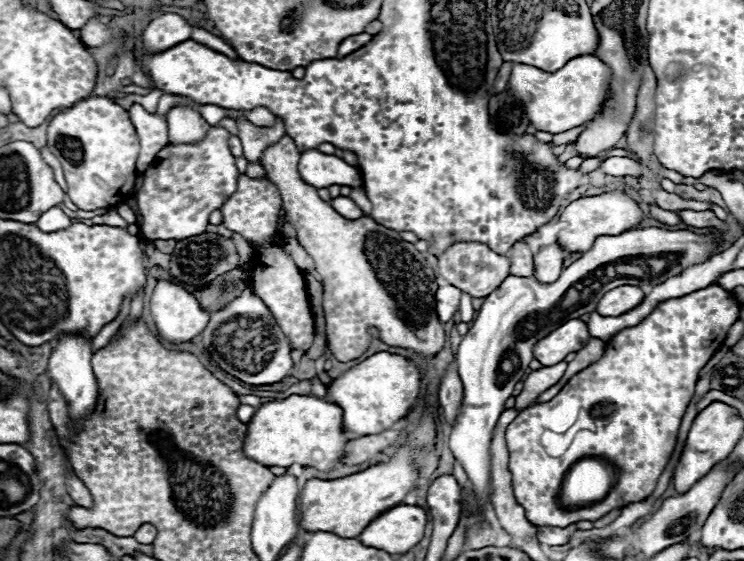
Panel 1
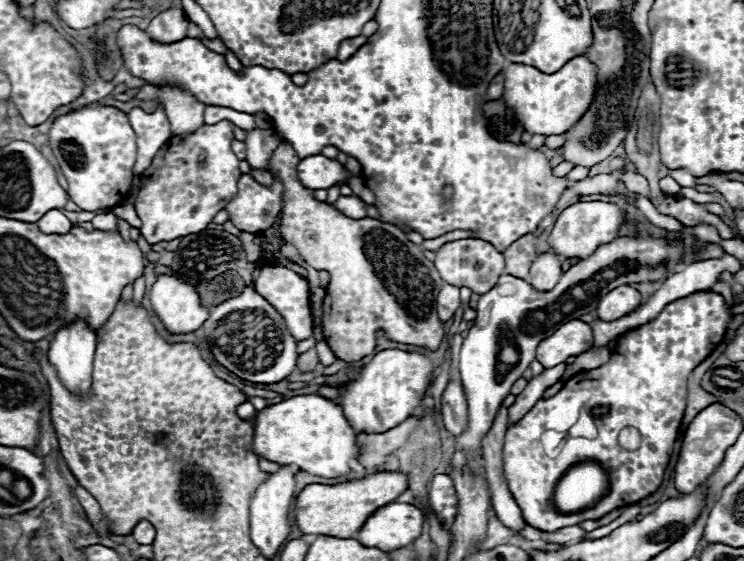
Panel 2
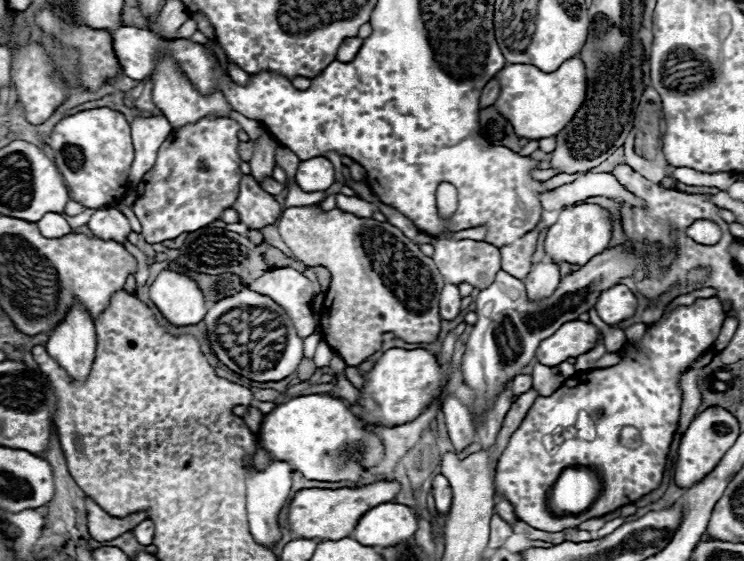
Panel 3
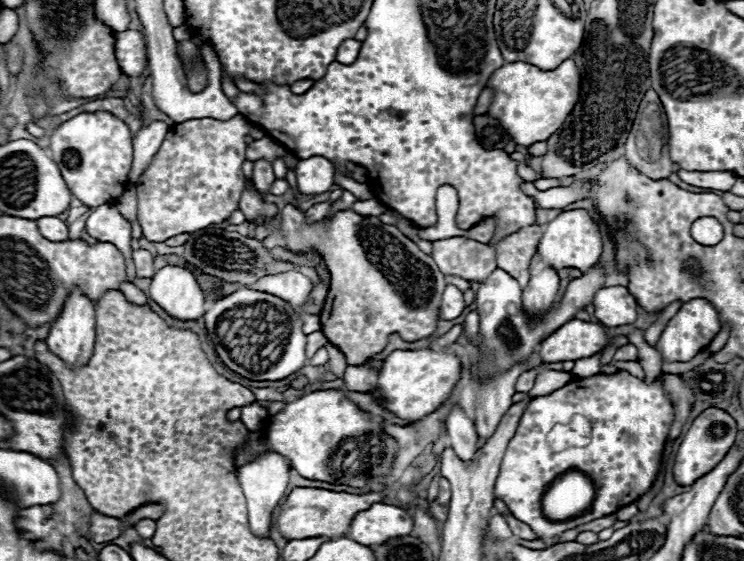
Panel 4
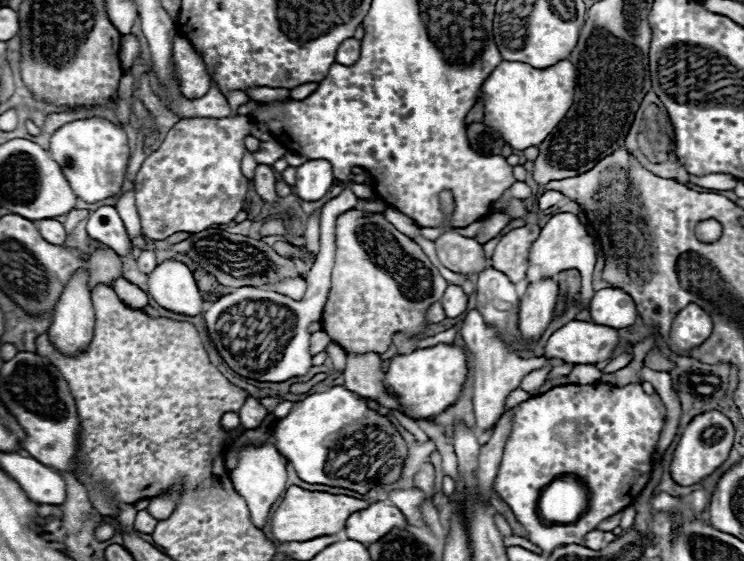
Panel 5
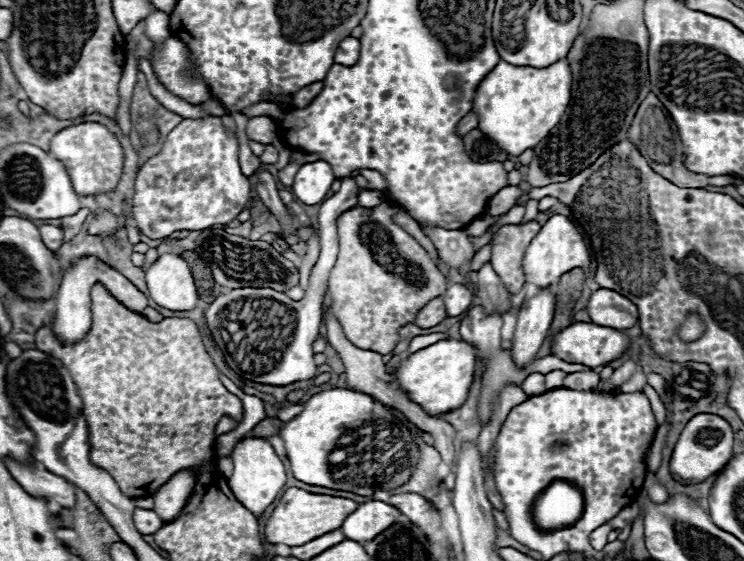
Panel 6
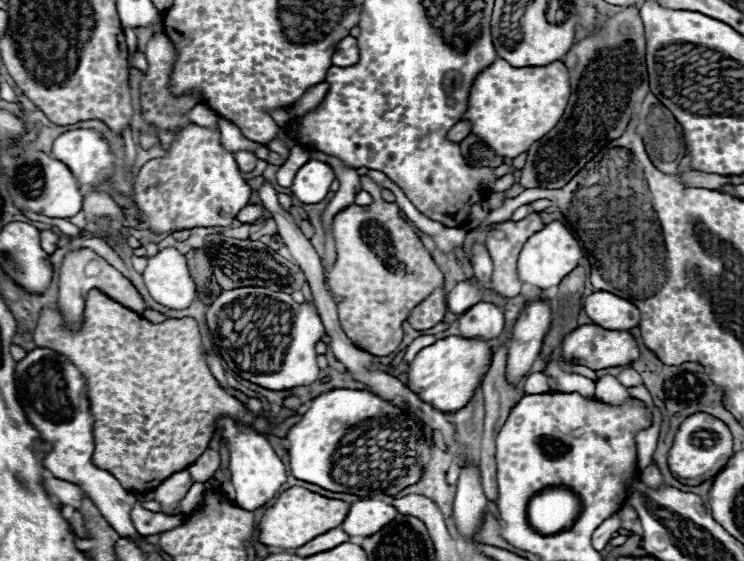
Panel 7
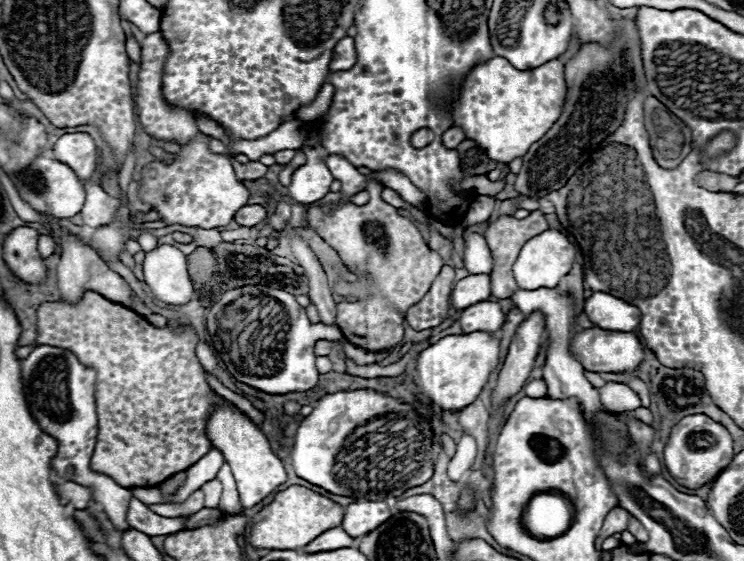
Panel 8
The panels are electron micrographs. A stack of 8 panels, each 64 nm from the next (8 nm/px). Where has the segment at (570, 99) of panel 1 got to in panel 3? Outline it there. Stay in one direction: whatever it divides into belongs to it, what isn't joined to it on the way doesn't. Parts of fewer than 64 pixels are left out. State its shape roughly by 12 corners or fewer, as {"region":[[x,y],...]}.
{"region":[[578,58],[506,64],[494,108],[518,138],[556,136],[584,102]]}

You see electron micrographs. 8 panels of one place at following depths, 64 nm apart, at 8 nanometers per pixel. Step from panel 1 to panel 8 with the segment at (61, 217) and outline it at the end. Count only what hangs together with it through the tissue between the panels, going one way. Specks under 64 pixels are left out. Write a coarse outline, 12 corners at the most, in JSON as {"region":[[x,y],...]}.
{"region":[[40,236],[38,252],[42,258],[54,254],[56,242],[50,236]]}

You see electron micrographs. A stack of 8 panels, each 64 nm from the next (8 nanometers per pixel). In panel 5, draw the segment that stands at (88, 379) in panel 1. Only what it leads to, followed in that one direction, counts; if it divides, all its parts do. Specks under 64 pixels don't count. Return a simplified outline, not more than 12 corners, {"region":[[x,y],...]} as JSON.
{"region":[[86,270],[66,282],[48,334],[64,354],[92,340]]}

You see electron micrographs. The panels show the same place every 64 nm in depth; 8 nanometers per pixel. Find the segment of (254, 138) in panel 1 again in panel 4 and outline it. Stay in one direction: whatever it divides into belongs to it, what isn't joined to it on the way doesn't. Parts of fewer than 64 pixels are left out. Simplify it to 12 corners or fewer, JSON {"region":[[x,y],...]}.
{"region":[[254,162],[252,184],[260,194],[270,194],[276,180],[272,164]]}

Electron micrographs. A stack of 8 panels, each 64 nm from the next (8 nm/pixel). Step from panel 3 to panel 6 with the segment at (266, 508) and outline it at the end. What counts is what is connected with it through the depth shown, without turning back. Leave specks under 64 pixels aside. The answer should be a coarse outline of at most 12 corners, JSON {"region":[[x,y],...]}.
{"region":[[246,436],[232,450],[228,480],[254,516],[286,484],[266,438]]}

